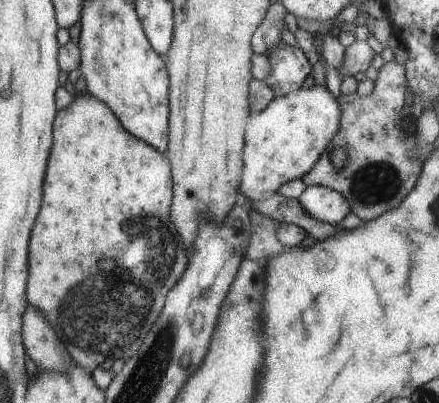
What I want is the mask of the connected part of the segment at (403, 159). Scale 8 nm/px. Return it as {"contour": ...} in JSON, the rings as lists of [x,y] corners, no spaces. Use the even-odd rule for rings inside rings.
{"contour":[[[393,59],[382,65],[370,95],[341,94],[337,98],[340,128],[318,162],[301,178],[304,184],[325,186],[340,192],[350,204],[350,210],[365,222],[396,208],[420,178],[423,162],[416,153],[416,133],[409,134],[400,120],[406,85],[406,69]],[[334,148],[346,150],[345,168],[336,168],[332,164],[330,154]]]}

